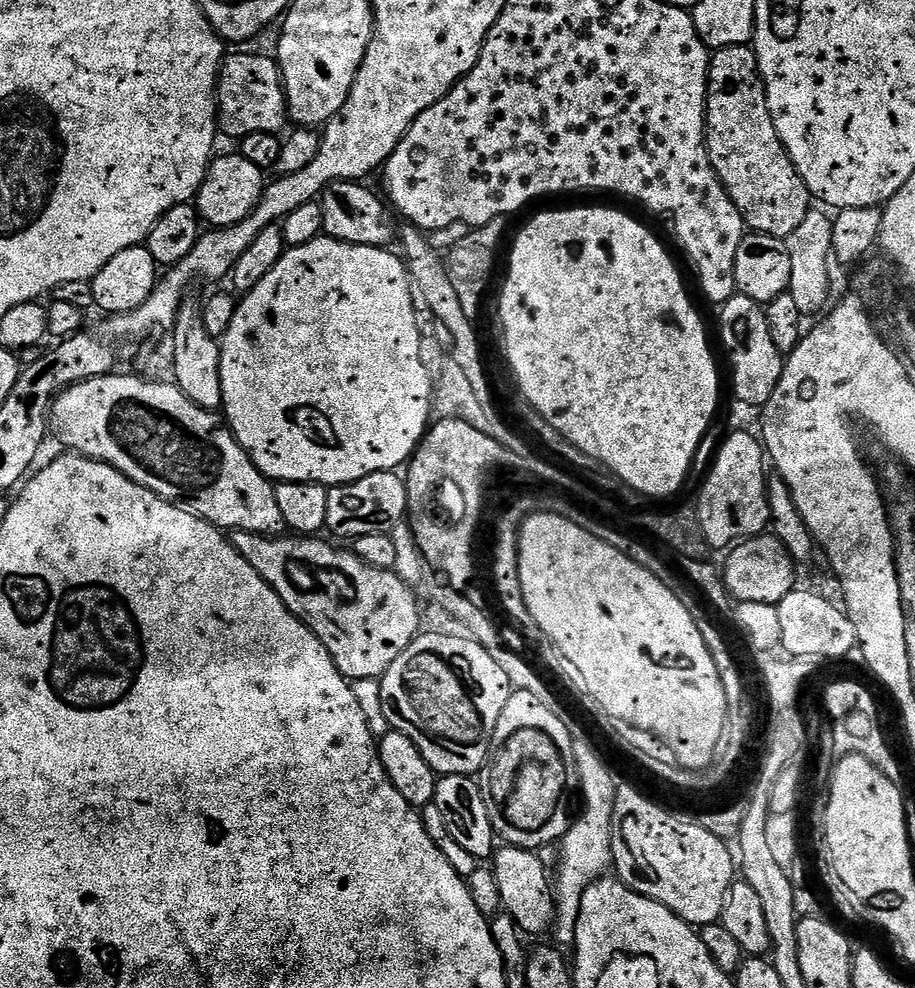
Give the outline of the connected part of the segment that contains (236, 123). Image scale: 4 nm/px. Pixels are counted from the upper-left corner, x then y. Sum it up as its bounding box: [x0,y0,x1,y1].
[216,52,290,138]

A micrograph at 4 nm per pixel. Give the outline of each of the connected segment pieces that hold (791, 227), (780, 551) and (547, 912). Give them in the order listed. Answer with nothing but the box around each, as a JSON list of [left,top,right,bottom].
[[708,46,814,238],[722,534,798,605],[492,846,557,937]]

